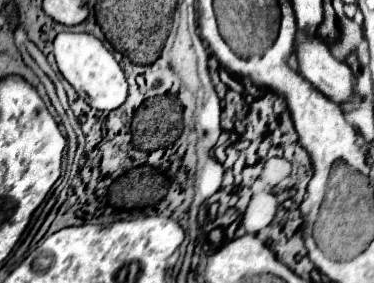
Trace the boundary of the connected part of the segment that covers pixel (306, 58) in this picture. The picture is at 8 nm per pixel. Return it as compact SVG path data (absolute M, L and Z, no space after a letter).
M296 32L296 58L302 76L334 102L350 100L354 74L348 64L340 64L314 32Z

